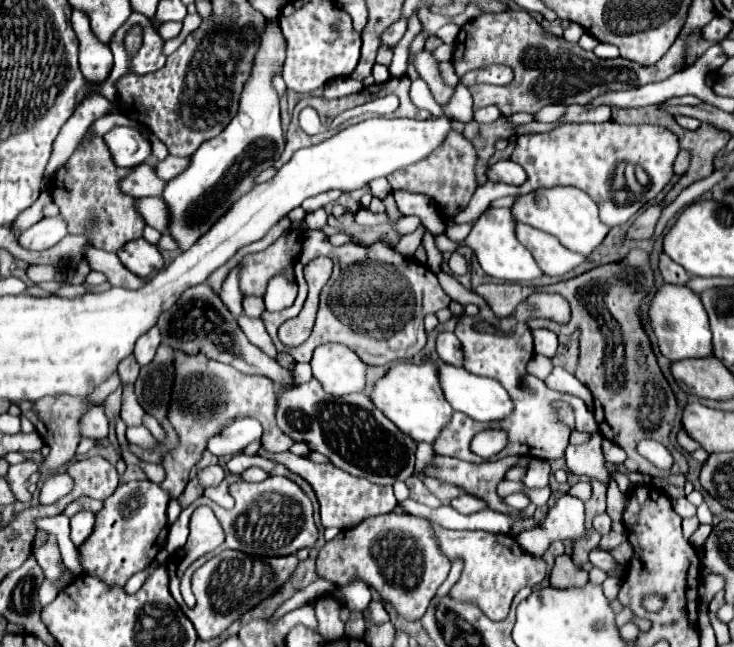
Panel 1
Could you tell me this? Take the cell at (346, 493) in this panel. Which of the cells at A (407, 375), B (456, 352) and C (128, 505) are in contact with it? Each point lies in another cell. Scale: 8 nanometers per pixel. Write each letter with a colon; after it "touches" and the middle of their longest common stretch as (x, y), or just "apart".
A: apart
B: apart
C: apart

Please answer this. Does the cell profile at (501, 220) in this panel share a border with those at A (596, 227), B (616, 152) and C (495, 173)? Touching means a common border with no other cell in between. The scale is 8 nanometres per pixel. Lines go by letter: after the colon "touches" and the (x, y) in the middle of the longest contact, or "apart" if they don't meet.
A: touches (513, 214)
B: touches (479, 216)
C: apart

